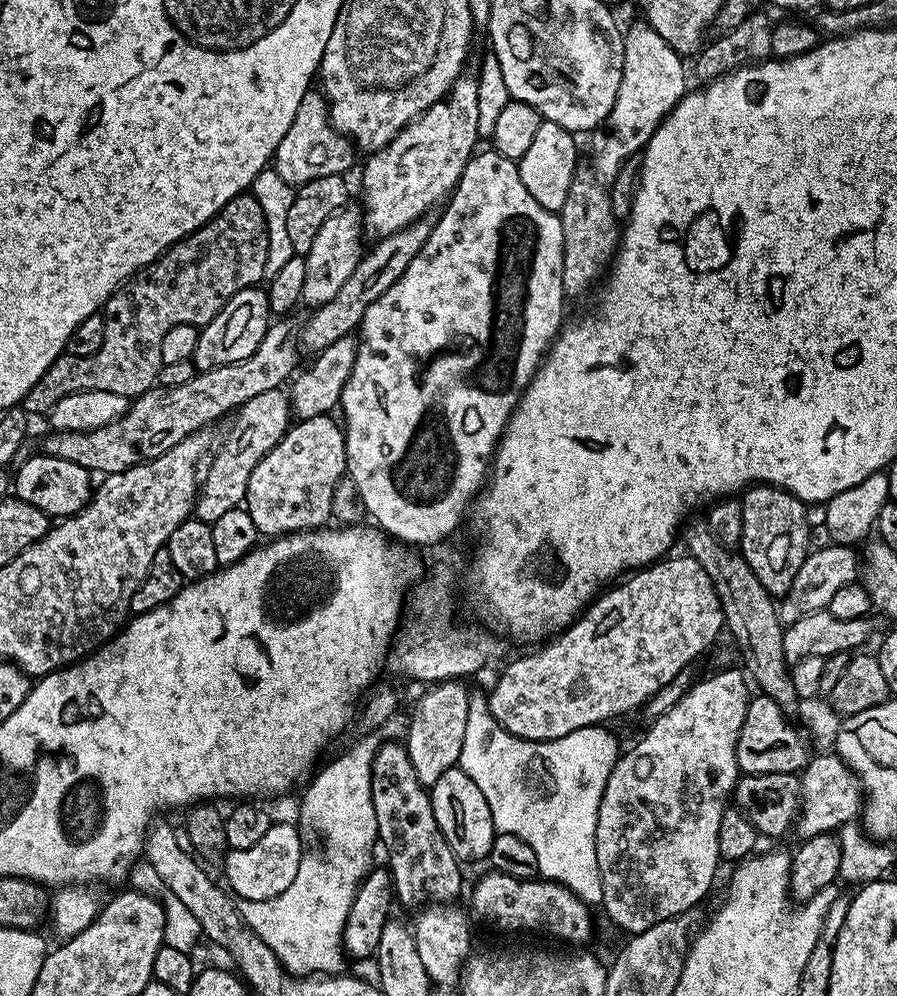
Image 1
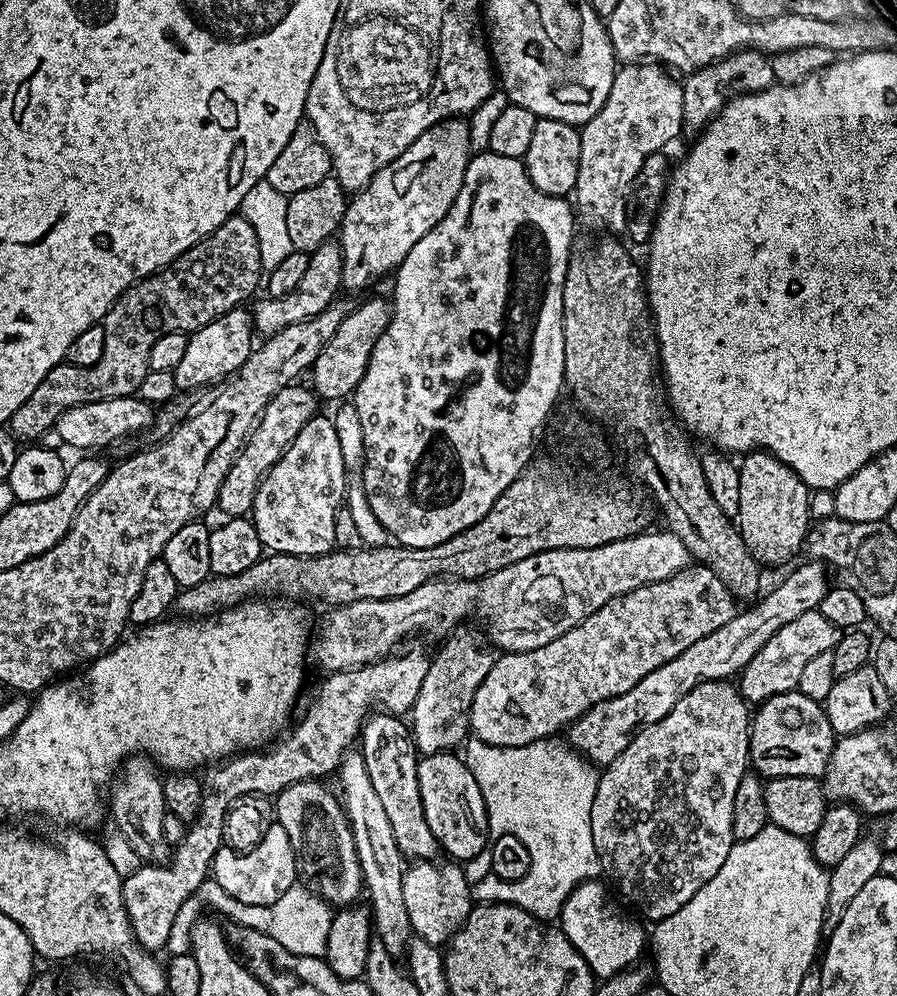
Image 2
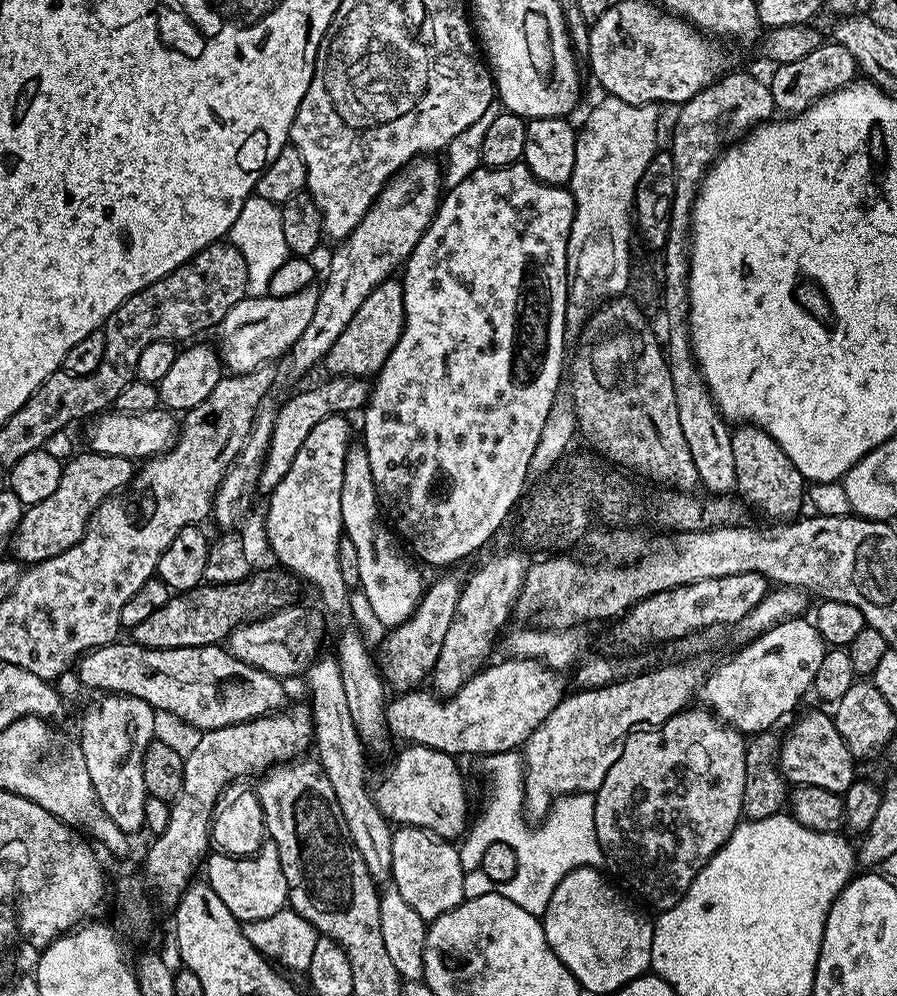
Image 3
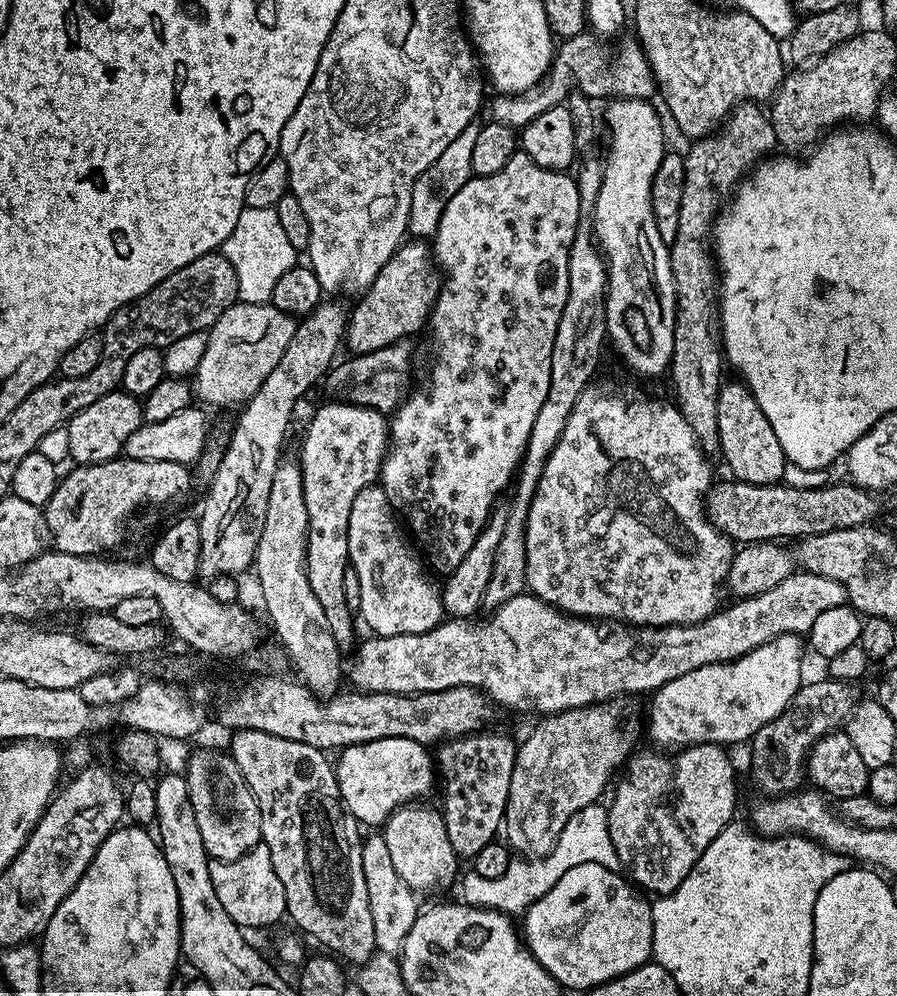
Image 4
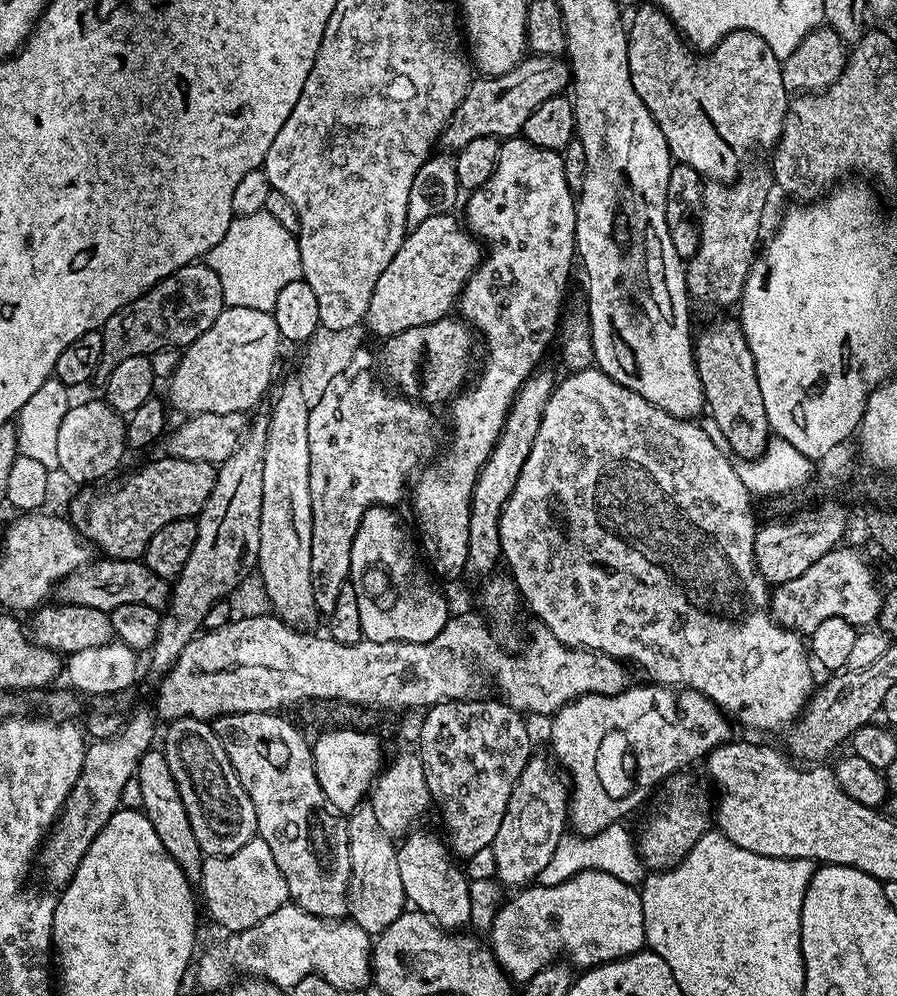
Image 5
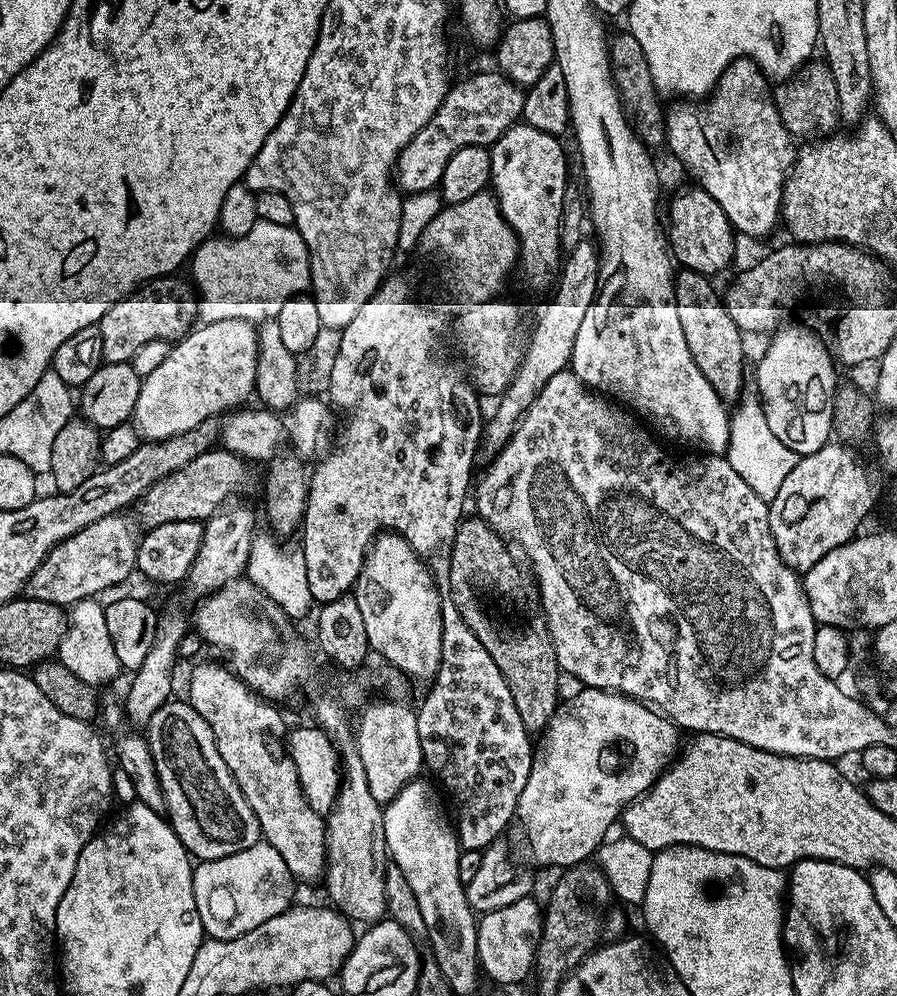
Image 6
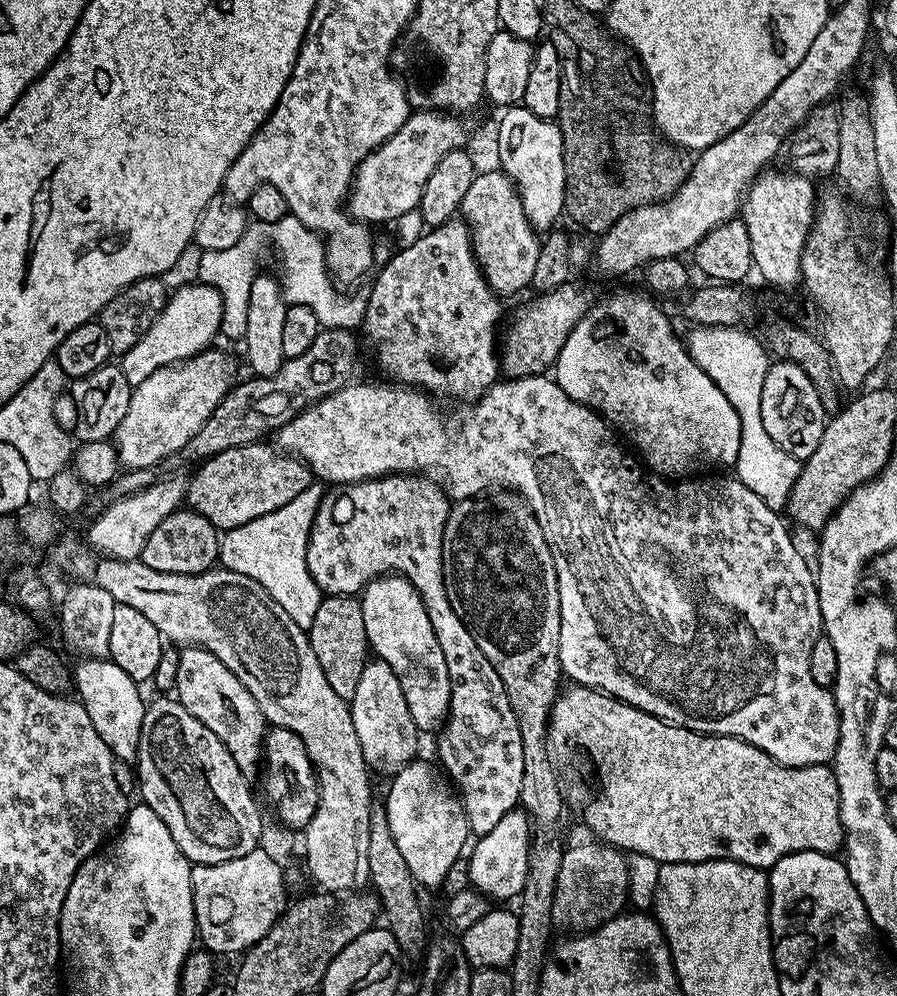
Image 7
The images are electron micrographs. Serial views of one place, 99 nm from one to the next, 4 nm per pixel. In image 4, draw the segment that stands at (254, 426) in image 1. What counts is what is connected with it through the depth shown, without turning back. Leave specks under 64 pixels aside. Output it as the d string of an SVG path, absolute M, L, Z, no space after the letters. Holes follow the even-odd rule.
M405 338L390 346L382 346L382 350L367 352L364 356L353 355L352 360L341 359L339 363L328 369L326 385L329 397L357 404L375 412L391 414L395 412L401 400L408 395L412 384L412 343Z

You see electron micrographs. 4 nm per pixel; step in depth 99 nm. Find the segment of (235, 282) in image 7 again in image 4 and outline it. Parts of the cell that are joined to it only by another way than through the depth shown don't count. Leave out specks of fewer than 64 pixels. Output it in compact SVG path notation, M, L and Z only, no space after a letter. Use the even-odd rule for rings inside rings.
M245 208L238 214L238 226L230 230L230 238L222 246L222 255L234 266L234 274L238 276L238 300L241 304L267 304L274 294L274 286L278 278L286 274L286 270L297 267L298 249L290 246L290 241L278 222L275 208Z

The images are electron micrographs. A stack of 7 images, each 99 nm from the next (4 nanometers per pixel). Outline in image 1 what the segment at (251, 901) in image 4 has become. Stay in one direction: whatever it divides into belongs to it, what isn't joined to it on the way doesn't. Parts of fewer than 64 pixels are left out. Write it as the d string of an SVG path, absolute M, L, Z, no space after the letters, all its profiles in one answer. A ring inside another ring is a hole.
M272 823L270 830L266 830L266 835L254 842L254 846L246 850L233 848L224 856L222 868L225 878L228 879L227 887L240 900L265 900L282 894L282 890L286 890L286 886L294 882L294 874L298 874L305 847L302 833L295 823Z

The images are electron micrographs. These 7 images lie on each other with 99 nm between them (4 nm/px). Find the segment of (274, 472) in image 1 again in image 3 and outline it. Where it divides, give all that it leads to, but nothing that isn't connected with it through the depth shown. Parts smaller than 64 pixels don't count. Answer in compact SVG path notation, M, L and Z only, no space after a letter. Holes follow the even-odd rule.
M340 414L327 416L310 430L286 478L282 478L267 497L268 517L264 520L264 532L277 562L285 564L293 577L301 576L306 583L313 584L320 595L319 607L329 617L337 616L340 620L352 612L352 600L348 597L350 587L342 582L338 568L338 544L344 530L340 501L342 478L348 445L354 440L344 420L347 419Z

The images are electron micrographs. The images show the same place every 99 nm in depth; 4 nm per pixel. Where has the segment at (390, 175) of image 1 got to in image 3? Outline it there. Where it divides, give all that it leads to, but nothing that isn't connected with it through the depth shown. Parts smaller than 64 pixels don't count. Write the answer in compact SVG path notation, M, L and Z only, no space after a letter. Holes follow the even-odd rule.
M417 158L388 181L362 222L358 222L352 233L335 245L336 253L328 264L328 277L324 284L319 285L318 306L314 306L314 315L310 317L306 330L302 330L302 338L298 338L298 342L294 342L294 346L279 361L281 377L289 376L296 380L323 361L330 346L334 346L342 330L346 330L350 318L354 318L358 306L366 302L366 294L389 279L395 273L392 271L396 267L397 271L407 261L414 246L418 246L422 234L436 217L441 199L442 164L439 159Z

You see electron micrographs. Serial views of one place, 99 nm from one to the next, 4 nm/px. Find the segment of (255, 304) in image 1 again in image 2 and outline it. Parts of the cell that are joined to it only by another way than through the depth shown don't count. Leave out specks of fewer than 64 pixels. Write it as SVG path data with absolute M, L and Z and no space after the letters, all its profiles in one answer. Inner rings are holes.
M241 306L230 310L189 335L184 355L176 369L171 372L177 389L204 388L207 384L216 383L219 385L245 364L249 354L254 350L254 316L246 309L247 307Z

